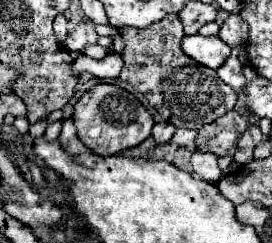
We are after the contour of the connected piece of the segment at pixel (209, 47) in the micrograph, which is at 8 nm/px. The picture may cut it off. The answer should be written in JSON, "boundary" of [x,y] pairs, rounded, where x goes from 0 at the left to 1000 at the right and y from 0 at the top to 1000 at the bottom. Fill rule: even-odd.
{"boundary":[[[680,140],[665,156],[665,206],[717,255],[783,288],[798,288],[849,222],[849,198],[805,148],[739,148],[739,140],[702,148]]]}

